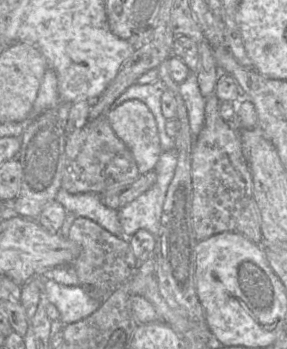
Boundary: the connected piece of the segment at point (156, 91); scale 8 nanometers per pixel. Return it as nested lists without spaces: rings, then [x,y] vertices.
[[[160,79],[149,84],[134,83],[129,86],[113,104],[114,107],[131,99],[137,99],[144,102],[155,118],[162,151],[168,151],[174,148],[173,139],[171,139],[165,131],[167,119],[163,115],[161,108],[161,96],[166,89],[166,85]]]

